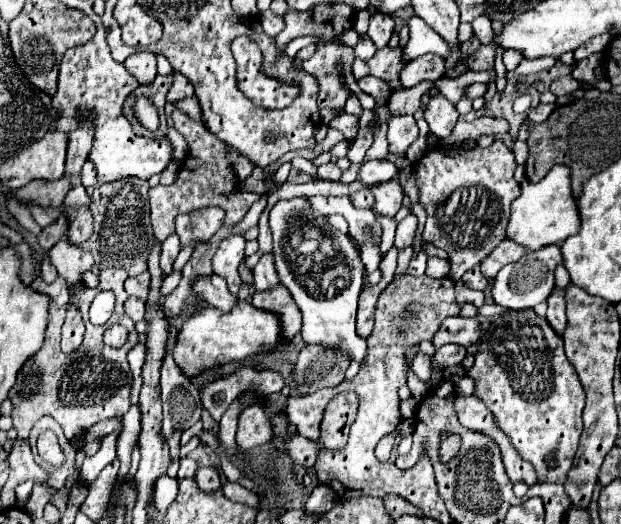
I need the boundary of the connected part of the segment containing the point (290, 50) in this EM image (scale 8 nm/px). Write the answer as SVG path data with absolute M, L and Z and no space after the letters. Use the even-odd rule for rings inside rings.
M303 36L303 38L295 38L295 40L291 40L287 46L285 46L285 54L287 56L295 56L303 46L307 46L307 44L315 44L317 42L317 38L315 36Z

